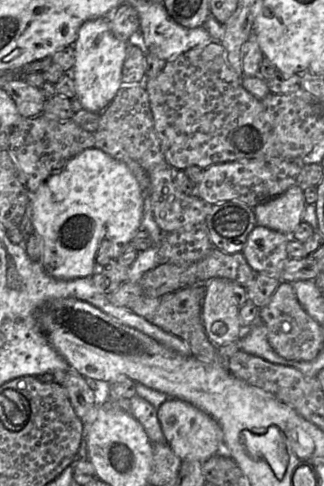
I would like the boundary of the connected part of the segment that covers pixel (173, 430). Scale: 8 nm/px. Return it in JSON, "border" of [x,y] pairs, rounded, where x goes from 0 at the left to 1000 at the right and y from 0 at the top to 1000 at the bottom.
{"border":[[[522,819],[488,840],[485,856],[515,914],[562,949],[611,947],[630,953],[667,934],[710,936],[688,912],[688,893],[673,870],[599,833],[559,821]]]}

